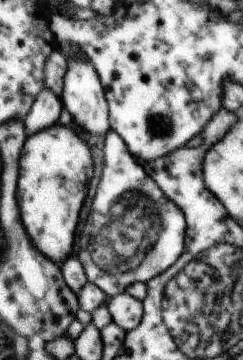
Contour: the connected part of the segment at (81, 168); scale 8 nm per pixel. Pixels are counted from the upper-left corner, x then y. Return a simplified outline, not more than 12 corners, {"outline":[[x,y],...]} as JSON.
{"outline":[[55,123],[22,150],[17,198],[32,242],[63,266],[93,176]]}

